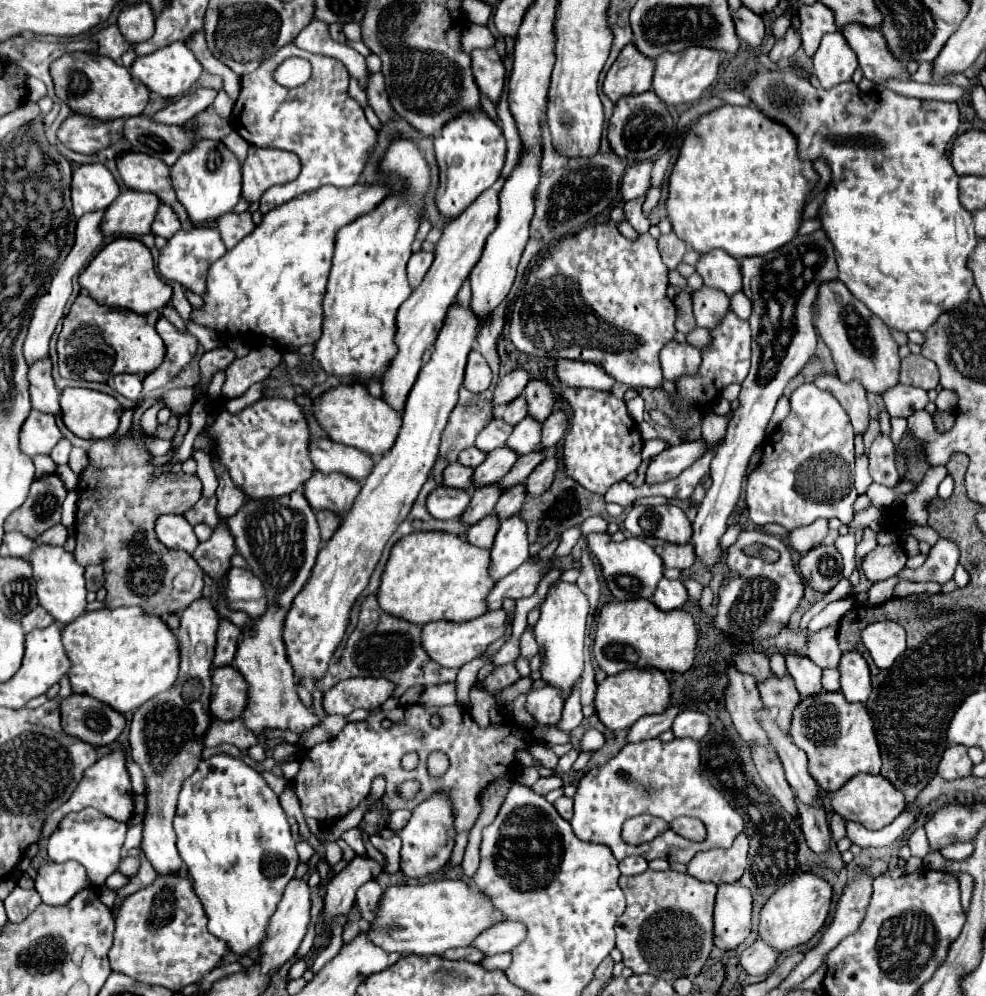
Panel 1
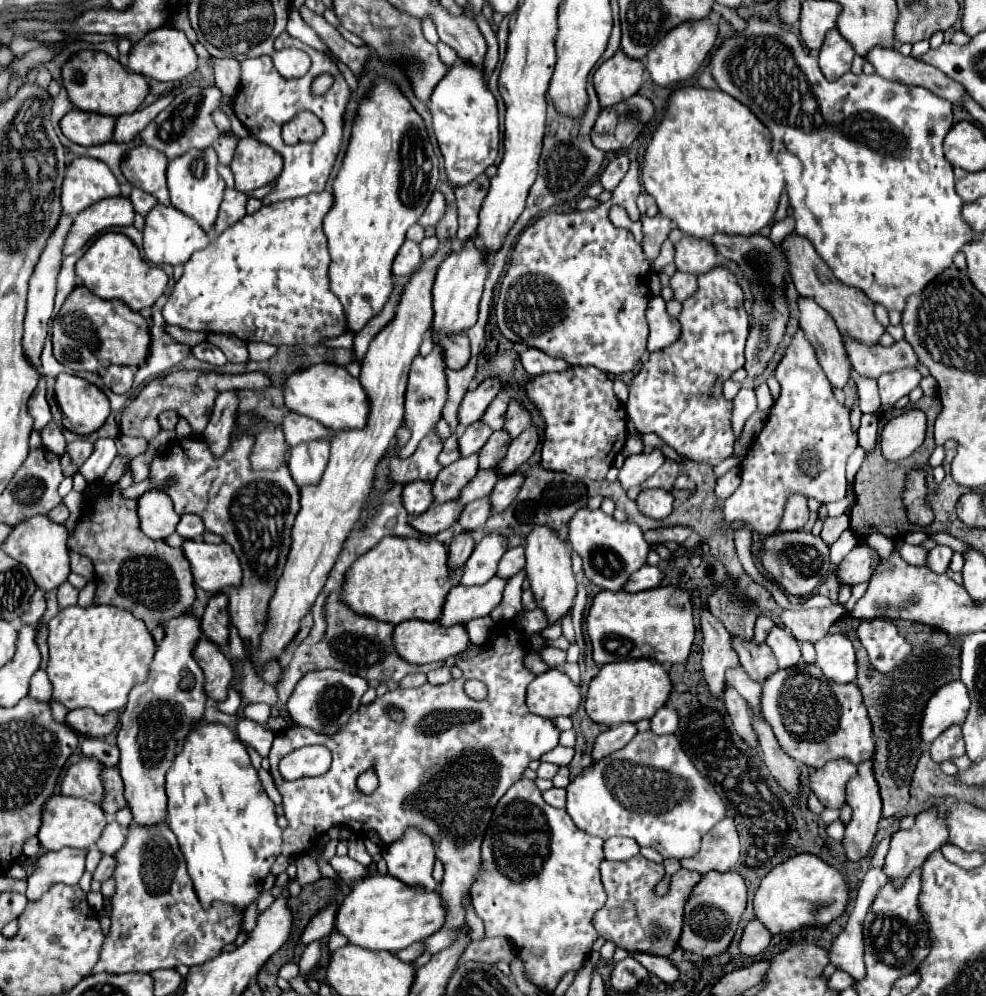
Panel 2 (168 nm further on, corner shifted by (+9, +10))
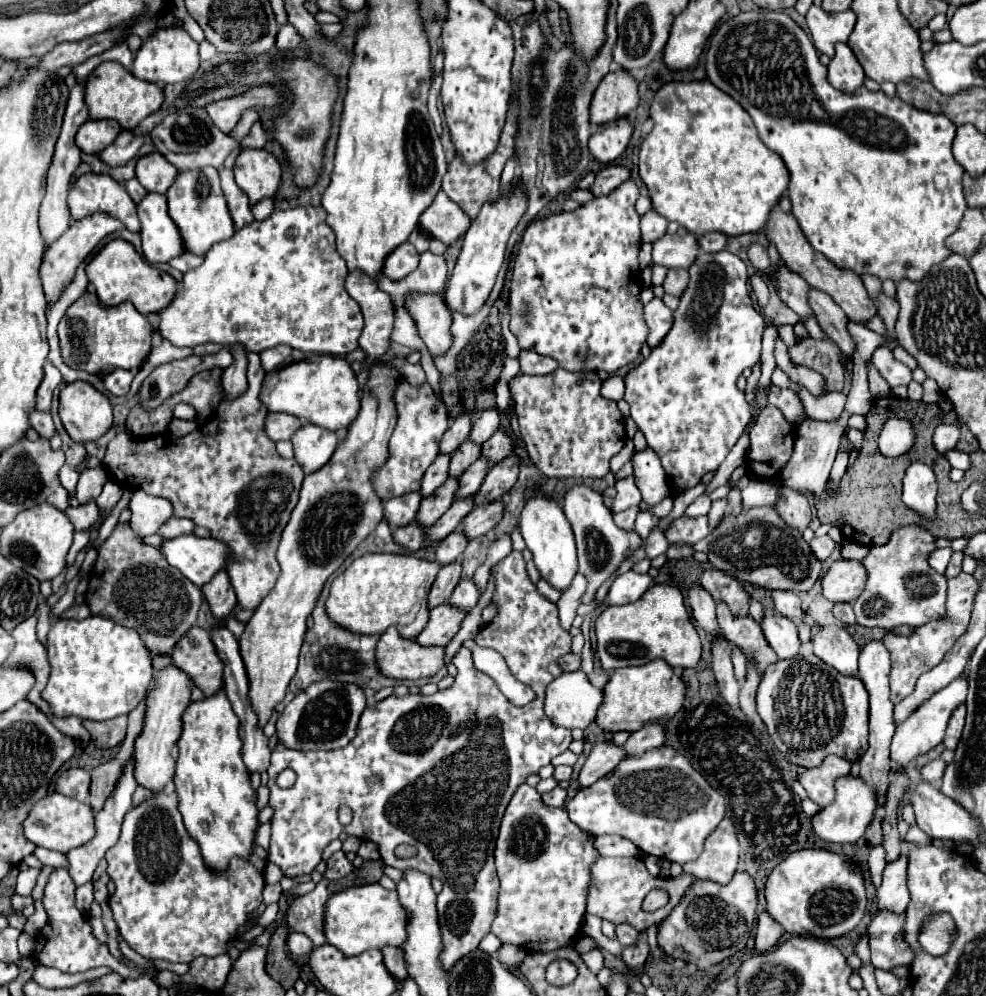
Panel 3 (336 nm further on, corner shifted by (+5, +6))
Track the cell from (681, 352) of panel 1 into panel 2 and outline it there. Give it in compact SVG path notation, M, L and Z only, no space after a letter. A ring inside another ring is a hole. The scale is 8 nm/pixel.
M651 296L647 306L647 322L649 322L649 342L647 350L661 350L677 340L677 334L681 334L677 318L669 316L665 310L665 300L661 296Z

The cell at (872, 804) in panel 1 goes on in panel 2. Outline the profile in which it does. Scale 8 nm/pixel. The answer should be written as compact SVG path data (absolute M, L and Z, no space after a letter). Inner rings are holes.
M845 758L831 760L809 772L809 788L825 808L841 808L845 804L845 784L853 774L857 774L853 762Z

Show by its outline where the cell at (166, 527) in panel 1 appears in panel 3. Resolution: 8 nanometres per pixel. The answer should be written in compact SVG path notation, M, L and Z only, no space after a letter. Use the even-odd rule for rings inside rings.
M143 490L133 492L129 508L131 528L141 538L155 534L161 528L161 524L165 524L173 516L173 506L165 498L149 496Z

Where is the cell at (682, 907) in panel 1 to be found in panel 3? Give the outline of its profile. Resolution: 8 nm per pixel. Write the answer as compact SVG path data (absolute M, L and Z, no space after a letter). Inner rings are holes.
M599 858L597 864L591 868L591 888L589 888L589 898L587 898L587 912L593 916L599 916L601 920L609 920L613 926L629 924L635 930L645 932L649 926L659 926L671 914L671 910L679 904L685 890L693 884L693 880L695 878L685 872L675 878L673 876L669 876L669 878L651 876L641 858ZM653 888L667 890L671 900L665 908L659 908L655 912L643 912L641 902L647 896L647 892Z

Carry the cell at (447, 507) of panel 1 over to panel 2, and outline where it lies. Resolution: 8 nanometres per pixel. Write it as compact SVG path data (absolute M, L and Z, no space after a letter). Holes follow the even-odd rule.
M411 482L411 484L403 486L401 502L411 516L423 514L433 504L433 496L429 494L429 486L431 484L427 484L427 482Z

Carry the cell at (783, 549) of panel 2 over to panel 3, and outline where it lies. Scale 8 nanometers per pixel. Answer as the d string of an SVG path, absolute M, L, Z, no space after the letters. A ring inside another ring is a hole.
M761 506L743 510L737 518L723 518L721 524L703 540L693 544L697 552L705 552L713 568L727 572L739 582L751 582L767 590L793 590L807 592L821 578L823 562L813 554L809 542L787 526L775 508Z

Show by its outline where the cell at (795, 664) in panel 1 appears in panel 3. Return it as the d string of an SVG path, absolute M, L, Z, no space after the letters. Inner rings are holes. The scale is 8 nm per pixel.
M767 614L761 622L763 634L769 642L769 646L775 650L779 660L789 660L799 654L799 636L797 636L797 626L789 622L785 616L779 614Z

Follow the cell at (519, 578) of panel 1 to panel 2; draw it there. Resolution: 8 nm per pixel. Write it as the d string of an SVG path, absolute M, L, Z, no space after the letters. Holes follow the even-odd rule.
M495 576L485 586L471 586L471 588L453 586L445 598L445 606L437 622L449 628L491 614L491 610L501 602L505 584L507 580Z

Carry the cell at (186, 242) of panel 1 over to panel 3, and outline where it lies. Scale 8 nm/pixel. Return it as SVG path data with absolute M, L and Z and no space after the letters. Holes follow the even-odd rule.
M147 194L137 204L137 214L141 220L143 254L147 262L169 262L185 254L185 244L177 224L169 218L167 198L163 194Z

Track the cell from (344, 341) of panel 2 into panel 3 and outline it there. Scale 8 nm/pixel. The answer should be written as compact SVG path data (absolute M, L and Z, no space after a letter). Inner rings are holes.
M361 270L349 272L347 282L345 282L345 288L347 288L349 296L361 306L363 320L365 320L365 326L363 326L363 332L361 332L361 338L359 338L359 346L367 352L367 362L363 364L363 372L357 376L359 386L363 388L363 384L365 384L365 380L369 376L371 362L389 348L389 334L391 334L391 328L393 328L393 306L391 306L389 296L377 288L377 282L373 282L369 276L361 274Z

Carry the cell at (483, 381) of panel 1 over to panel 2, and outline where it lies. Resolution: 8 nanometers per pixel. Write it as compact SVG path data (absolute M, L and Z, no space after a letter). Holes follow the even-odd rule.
M459 332L459 334L439 334L439 340L441 342L441 350L445 350L443 354L443 360L447 364L447 368L463 368L469 360L469 338L465 332Z

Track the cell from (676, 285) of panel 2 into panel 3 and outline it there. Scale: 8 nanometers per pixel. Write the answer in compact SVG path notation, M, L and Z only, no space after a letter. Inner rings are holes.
M673 268L673 270L667 272L667 278L663 282L663 290L667 294L673 294L673 296L681 298L687 284L689 284L689 272L681 270L681 268Z

